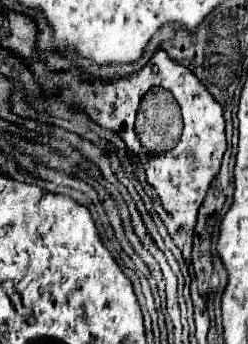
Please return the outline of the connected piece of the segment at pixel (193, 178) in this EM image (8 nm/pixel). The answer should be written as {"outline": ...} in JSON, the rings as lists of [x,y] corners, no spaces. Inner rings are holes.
{"outline":[[[159,48],[153,58],[135,74],[127,78],[117,78],[111,82],[101,82],[101,80],[89,80],[87,82],[91,90],[95,90],[95,100],[87,100],[87,114],[101,126],[113,128],[121,132],[125,144],[129,146],[131,154],[135,156],[139,170],[143,170],[145,176],[145,192],[153,198],[155,202],[155,212],[163,220],[167,232],[175,240],[175,244],[181,248],[181,252],[187,254],[187,248],[193,240],[193,228],[197,222],[197,212],[201,202],[205,200],[205,194],[213,182],[213,178],[219,174],[221,160],[227,142],[225,142],[225,118],[223,118],[223,108],[221,104],[207,92],[207,88],[201,84],[201,80],[185,66],[177,64],[167,56],[163,48]],[[161,86],[177,98],[181,106],[183,128],[179,144],[175,150],[167,154],[151,154],[147,152],[135,132],[135,114],[139,108],[139,100],[153,88]]]}

